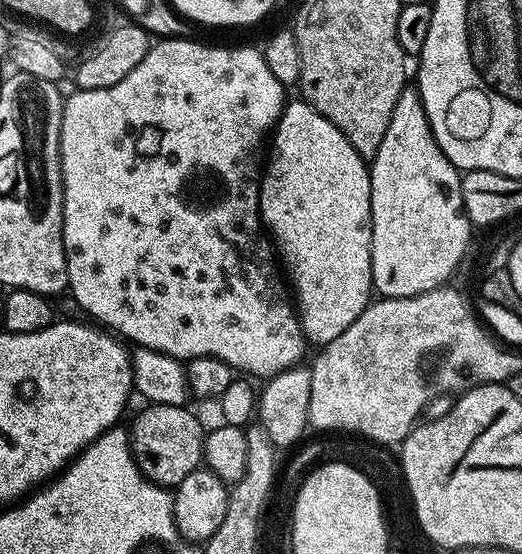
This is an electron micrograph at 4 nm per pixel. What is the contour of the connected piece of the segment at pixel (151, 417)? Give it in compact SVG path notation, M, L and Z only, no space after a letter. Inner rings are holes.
M148 403L144 412L129 424L131 452L145 479L174 490L185 478L203 464L203 447L207 441L205 427L184 405L159 405Z

